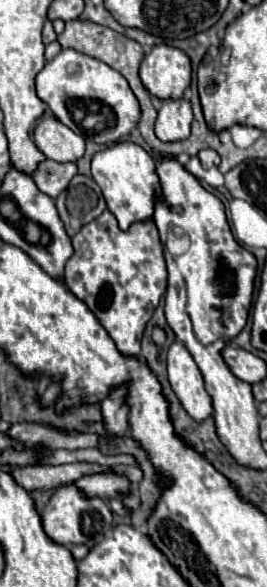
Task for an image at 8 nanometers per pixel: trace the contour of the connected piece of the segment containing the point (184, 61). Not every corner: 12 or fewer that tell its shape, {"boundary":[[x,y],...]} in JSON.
{"boundary":[[161,44],[139,76],[151,96],[177,100],[191,82],[191,60]]}

